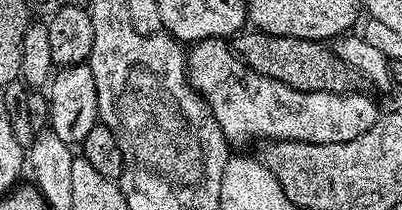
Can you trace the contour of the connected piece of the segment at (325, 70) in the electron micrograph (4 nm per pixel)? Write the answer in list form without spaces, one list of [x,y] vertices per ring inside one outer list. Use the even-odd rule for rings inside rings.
[[[258,31],[247,32],[240,32],[234,38],[234,52],[242,57],[250,69],[261,75],[269,75],[269,79],[277,79],[306,93],[353,93],[360,88],[359,74],[335,53],[330,44],[300,37],[274,37]]]

